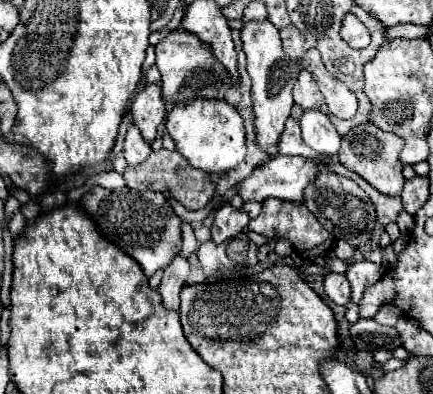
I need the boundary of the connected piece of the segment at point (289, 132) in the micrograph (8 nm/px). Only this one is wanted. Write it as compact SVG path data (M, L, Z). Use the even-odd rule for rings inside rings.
M288 118L278 148L280 148L280 154L288 154L288 156L298 154L298 156L306 156L306 158L318 158L318 154L304 144L304 140L300 136L298 120L294 120L294 118Z

